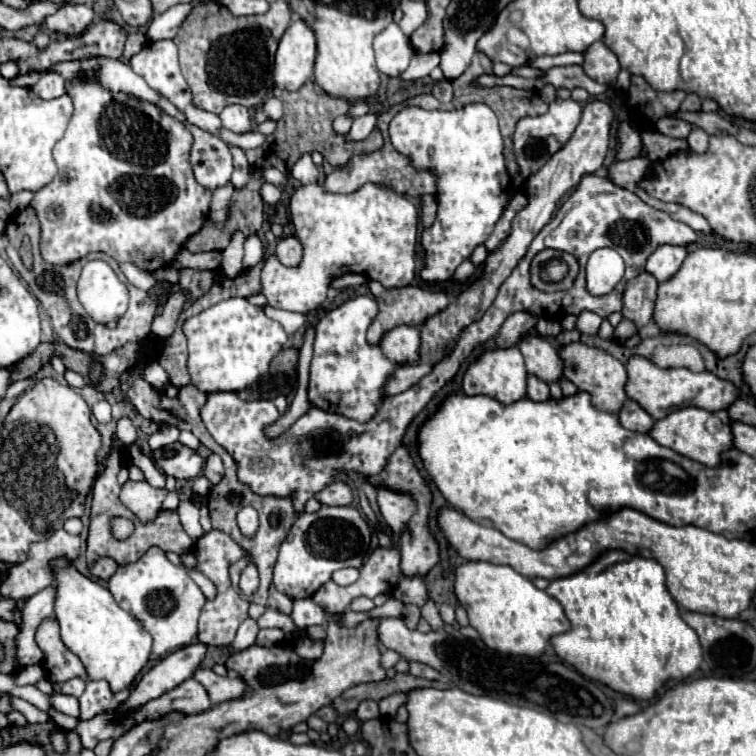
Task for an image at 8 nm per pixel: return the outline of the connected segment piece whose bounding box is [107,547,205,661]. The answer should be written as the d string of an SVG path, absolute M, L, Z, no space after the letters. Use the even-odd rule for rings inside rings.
M151 547L135 563L119 565L107 587L119 607L139 619L139 623L153 637L151 661L163 659L167 653L197 641L197 619L205 603L205 595L187 575L187 569L173 565L159 547Z

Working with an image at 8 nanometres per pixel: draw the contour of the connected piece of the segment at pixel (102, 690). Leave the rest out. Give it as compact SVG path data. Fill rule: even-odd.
M89 681L85 693L79 697L79 703L81 703L79 719L91 719L113 707L111 687L107 685L107 681Z

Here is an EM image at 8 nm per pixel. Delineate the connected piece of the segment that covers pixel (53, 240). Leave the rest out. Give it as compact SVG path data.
M67 81L65 87L73 101L73 115L63 139L53 149L59 173L49 185L35 191L29 205L41 223L43 259L53 265L67 265L87 253L103 251L115 261L131 261L145 271L171 265L187 237L197 233L205 223L213 197L213 191L203 189L191 173L191 131L157 105L103 89L99 81Z

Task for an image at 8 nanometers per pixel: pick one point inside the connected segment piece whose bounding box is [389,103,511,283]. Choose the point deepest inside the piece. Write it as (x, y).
(464, 147)

